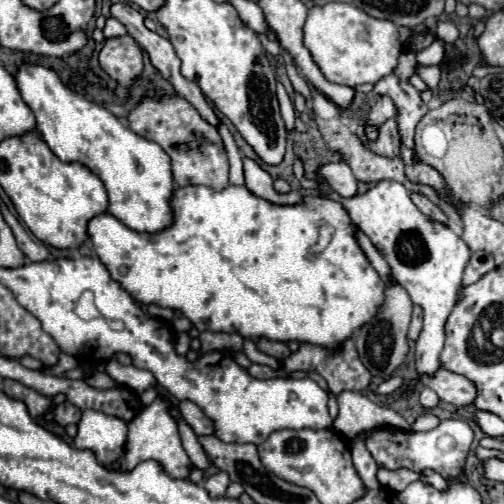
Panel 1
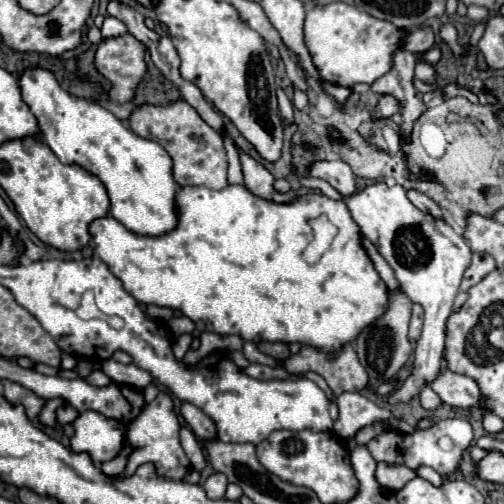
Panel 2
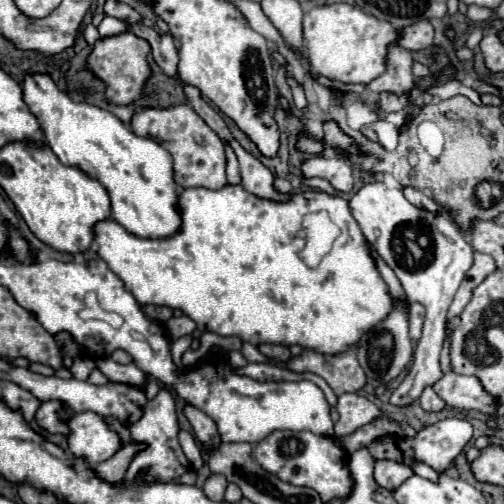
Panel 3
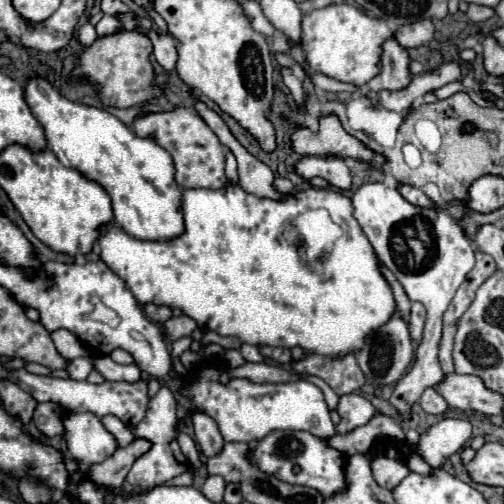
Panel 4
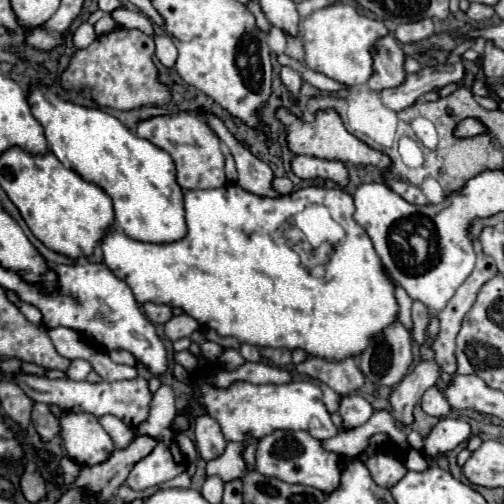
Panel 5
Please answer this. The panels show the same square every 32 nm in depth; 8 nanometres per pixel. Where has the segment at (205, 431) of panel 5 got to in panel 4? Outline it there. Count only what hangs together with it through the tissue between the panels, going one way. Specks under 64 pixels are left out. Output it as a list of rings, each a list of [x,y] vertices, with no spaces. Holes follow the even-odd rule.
[[[204,412],[192,414],[192,424],[194,424],[194,434],[196,434],[196,444],[200,452],[206,458],[216,456],[224,448],[224,438],[218,430],[218,424]]]

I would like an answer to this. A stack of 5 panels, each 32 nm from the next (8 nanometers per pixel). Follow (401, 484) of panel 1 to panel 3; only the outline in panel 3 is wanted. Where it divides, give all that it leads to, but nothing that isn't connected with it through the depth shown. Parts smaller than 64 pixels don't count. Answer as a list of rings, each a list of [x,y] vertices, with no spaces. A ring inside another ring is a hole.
[[[376,460],[374,478],[382,488],[396,490],[408,476],[412,476],[412,468],[406,464],[396,464],[394,460]]]

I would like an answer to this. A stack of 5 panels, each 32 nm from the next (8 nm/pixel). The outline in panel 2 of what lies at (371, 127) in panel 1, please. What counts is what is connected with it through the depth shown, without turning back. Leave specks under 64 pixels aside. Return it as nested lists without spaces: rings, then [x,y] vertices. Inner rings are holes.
[[[382,94],[378,100],[378,106],[374,110],[376,118],[386,118],[386,116],[392,116],[396,112],[400,112],[400,102],[388,94]]]

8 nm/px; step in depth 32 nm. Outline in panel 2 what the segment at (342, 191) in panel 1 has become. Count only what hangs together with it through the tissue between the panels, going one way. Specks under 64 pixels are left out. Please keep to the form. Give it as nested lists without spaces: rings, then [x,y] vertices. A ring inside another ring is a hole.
[[[314,160],[308,168],[308,176],[322,178],[330,182],[342,196],[350,196],[354,192],[354,174],[352,168],[344,160]]]

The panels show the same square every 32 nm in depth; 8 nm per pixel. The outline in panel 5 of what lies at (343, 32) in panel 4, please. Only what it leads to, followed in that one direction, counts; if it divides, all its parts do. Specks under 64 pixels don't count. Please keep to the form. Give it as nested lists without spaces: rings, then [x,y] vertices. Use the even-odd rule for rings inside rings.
[[[332,4],[308,16],[302,24],[300,34],[304,38],[306,66],[310,70],[320,72],[344,86],[364,86],[372,74],[370,48],[378,38],[388,34],[388,28],[380,20],[358,14],[352,6]]]

